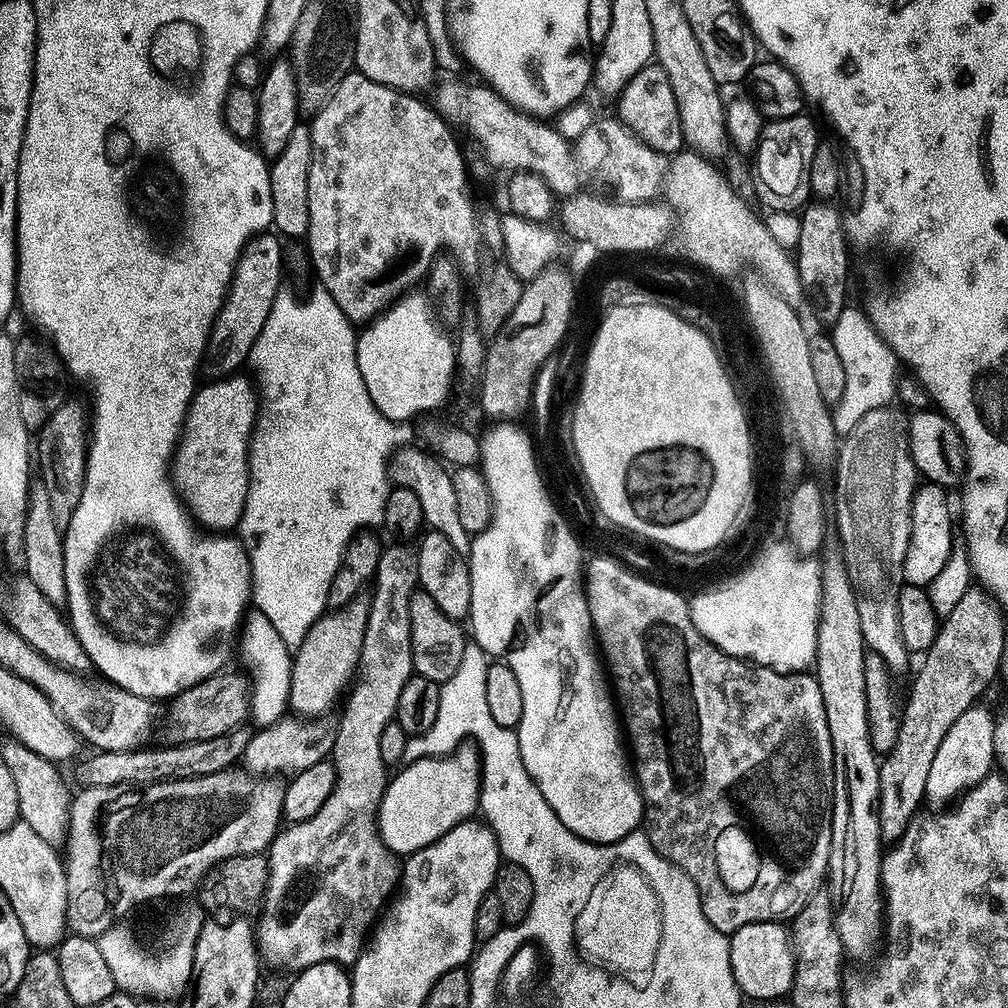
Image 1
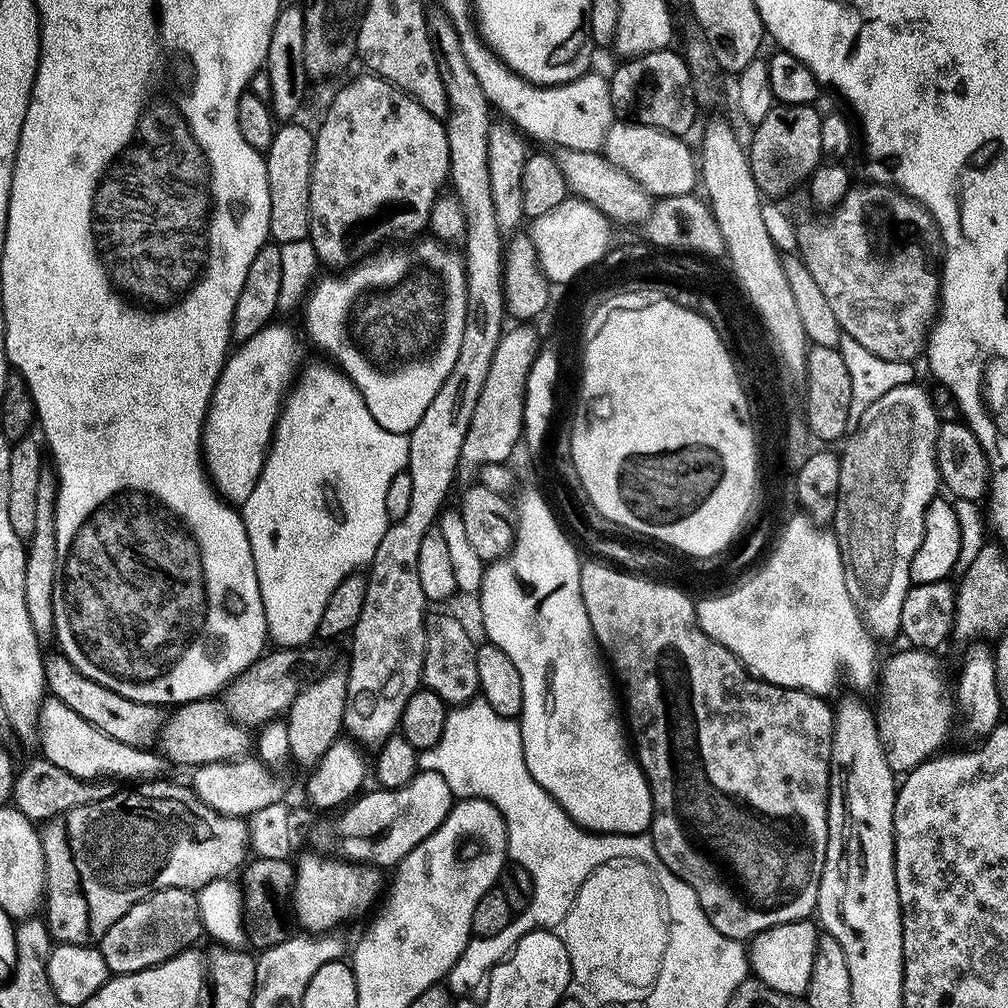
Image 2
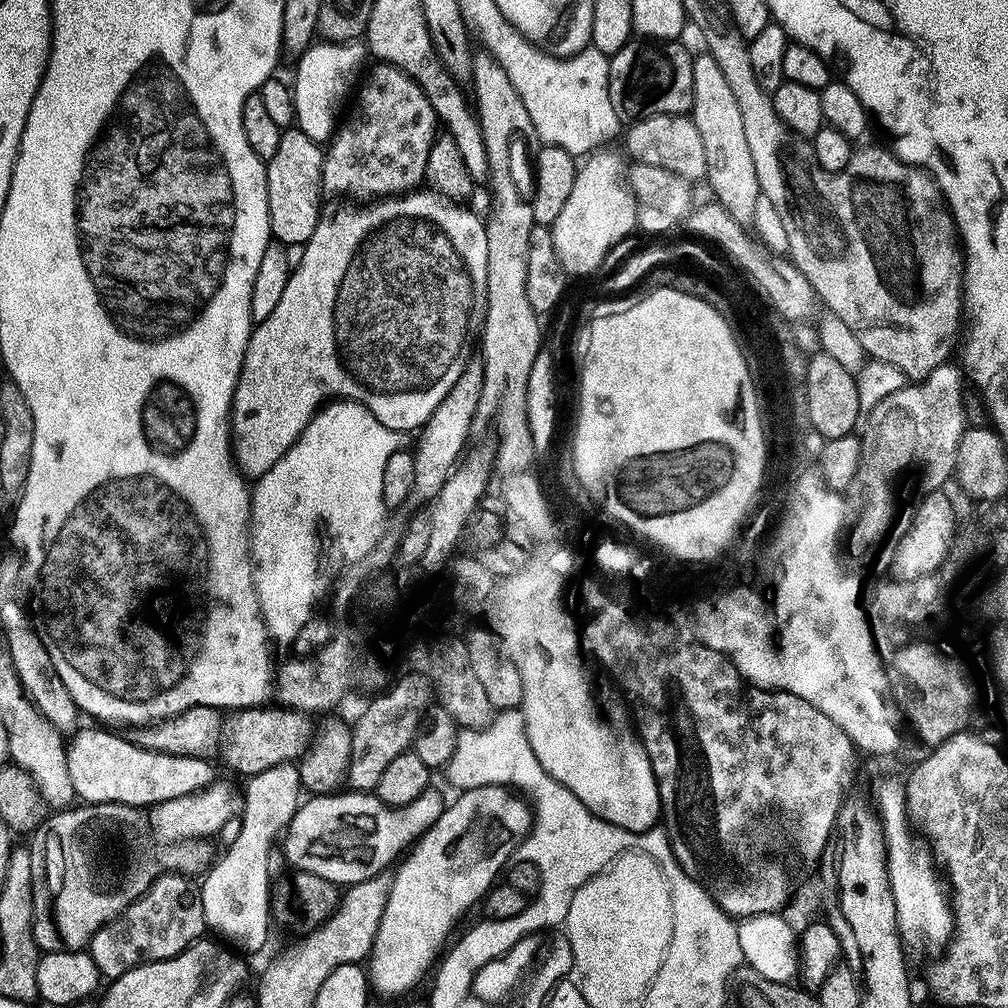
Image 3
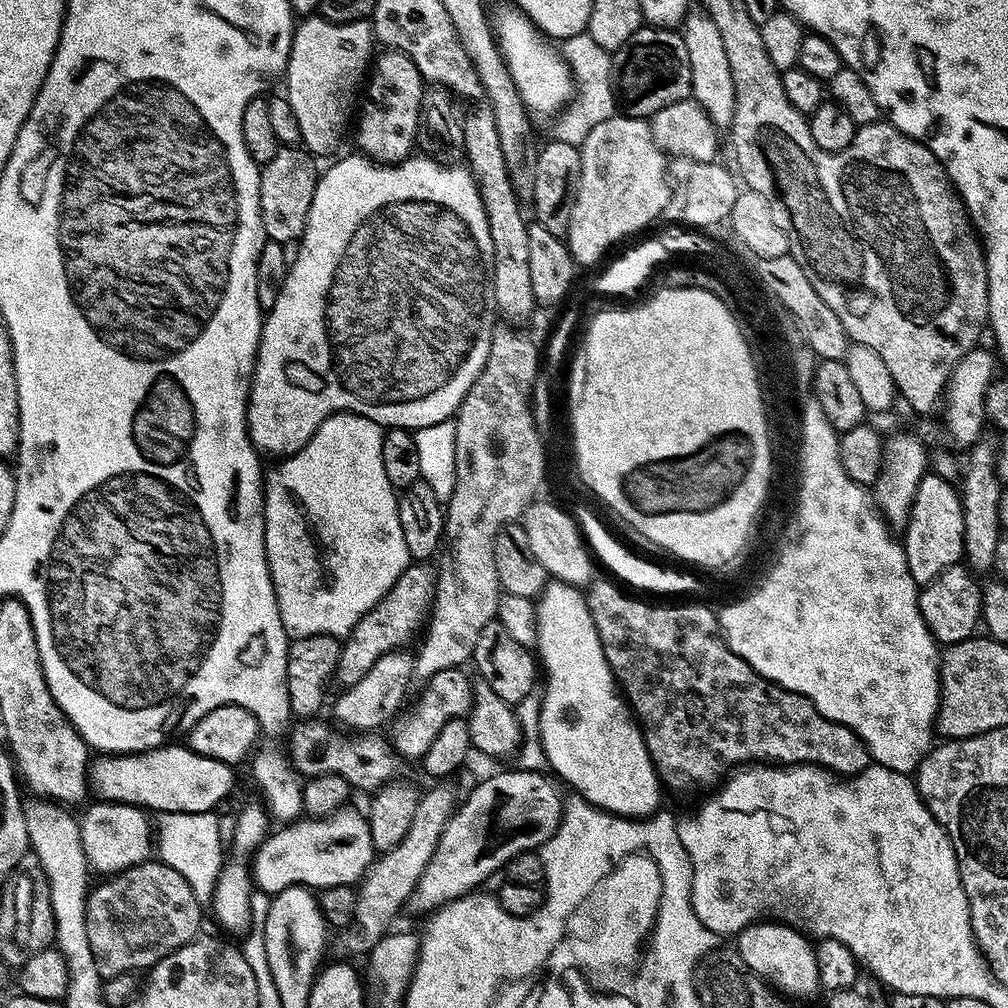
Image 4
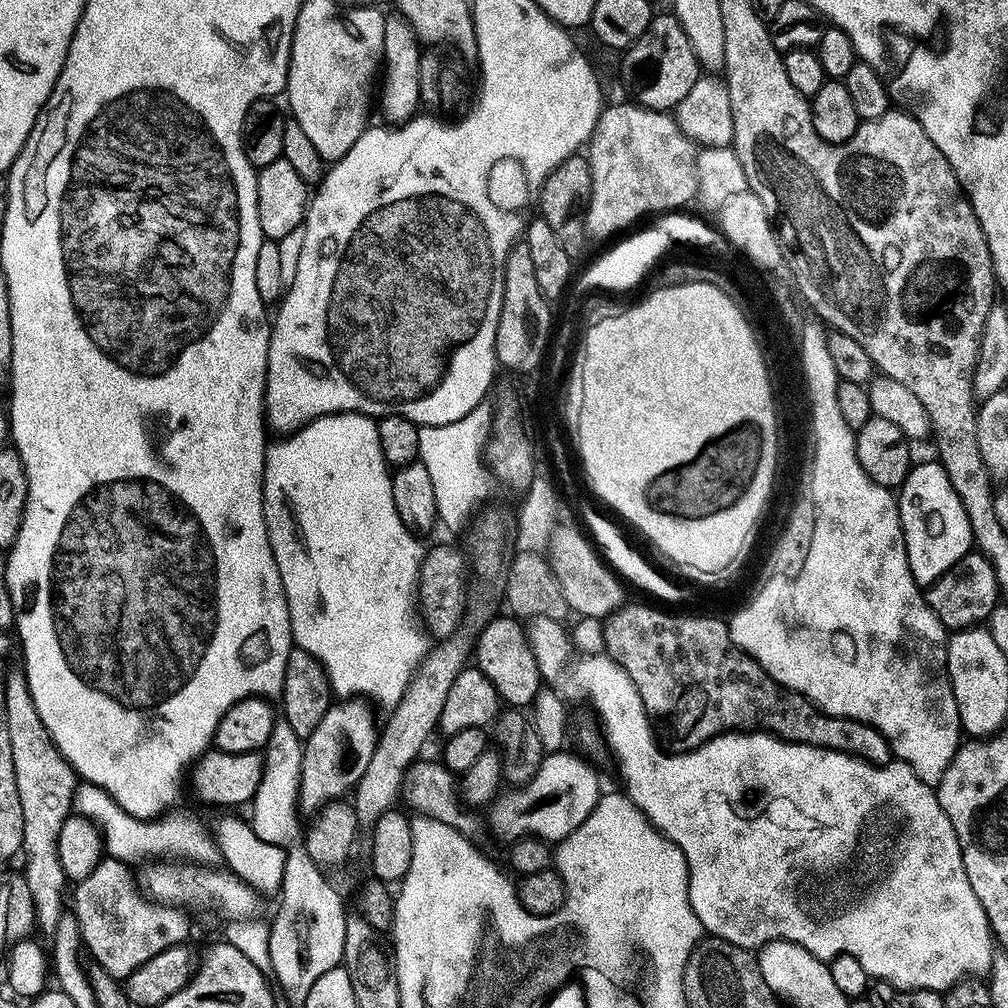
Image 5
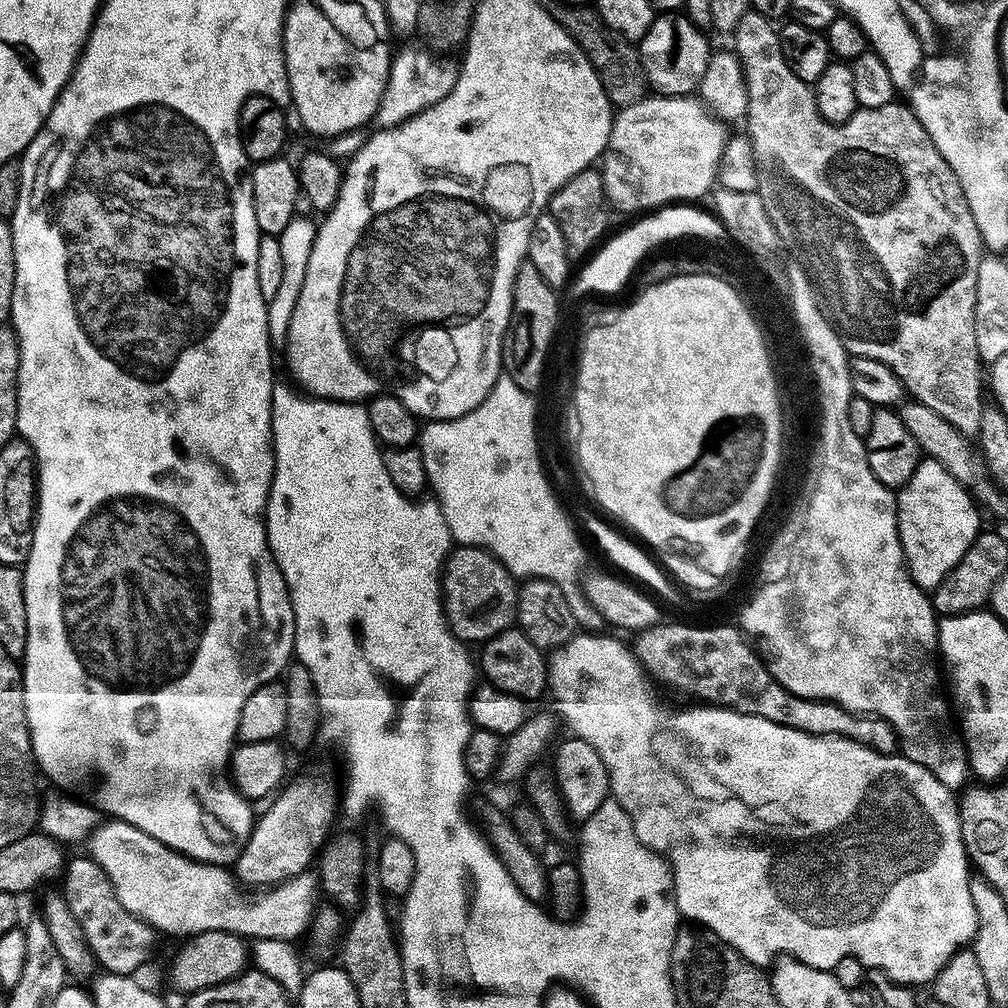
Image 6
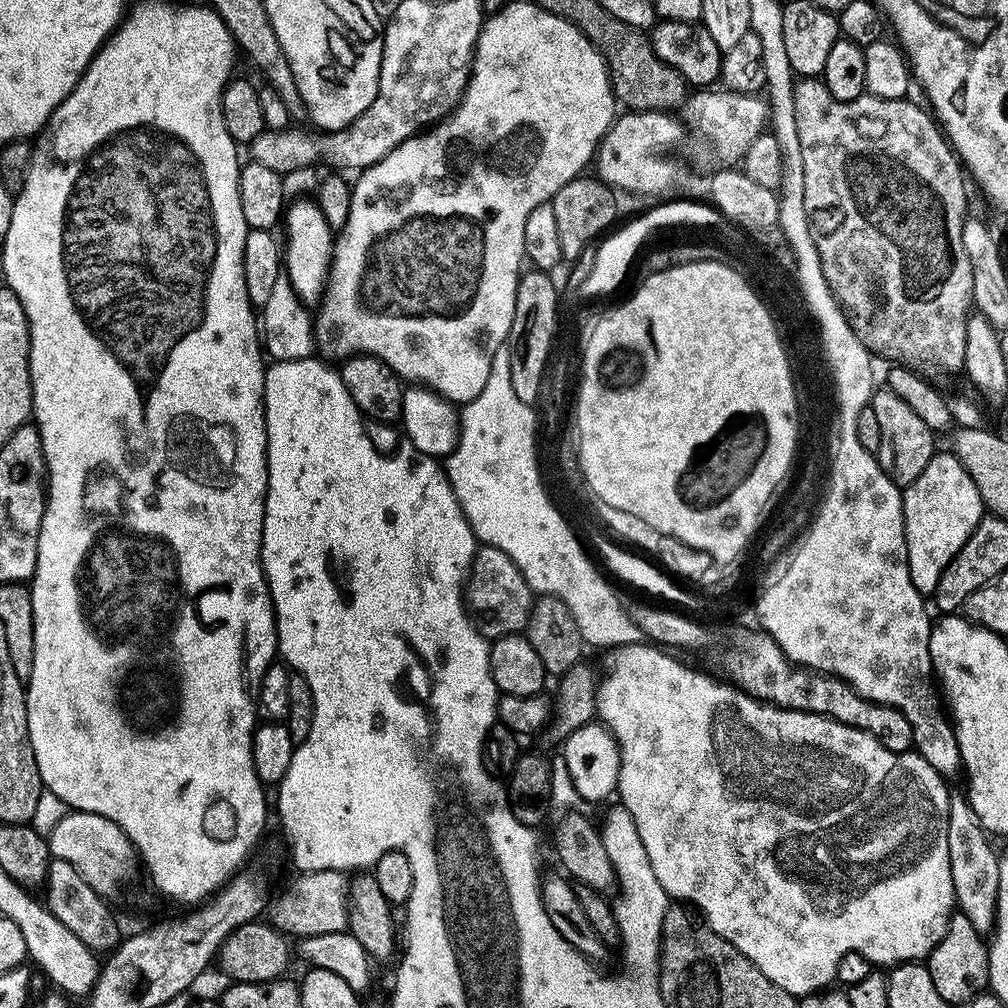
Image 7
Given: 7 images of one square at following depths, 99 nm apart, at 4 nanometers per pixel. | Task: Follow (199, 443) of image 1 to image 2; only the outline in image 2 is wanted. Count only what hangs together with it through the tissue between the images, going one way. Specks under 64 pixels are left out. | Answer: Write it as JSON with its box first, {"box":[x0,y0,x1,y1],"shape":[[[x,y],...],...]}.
{"box":[200,322,300,506],"shape":[[[273,322],[268,324],[254,338],[243,341],[240,348],[231,353],[224,362],[218,382],[214,386],[212,401],[208,403],[208,413],[204,419],[204,437],[200,443],[204,457],[204,467],[213,488],[223,499],[233,506],[242,506],[246,498],[258,486],[258,478],[264,469],[268,457],[268,447],[272,445],[272,435],[276,429],[276,419],[280,417],[280,409],[290,385],[298,372],[296,359],[300,356],[300,348],[296,345],[296,336],[284,324]]]}

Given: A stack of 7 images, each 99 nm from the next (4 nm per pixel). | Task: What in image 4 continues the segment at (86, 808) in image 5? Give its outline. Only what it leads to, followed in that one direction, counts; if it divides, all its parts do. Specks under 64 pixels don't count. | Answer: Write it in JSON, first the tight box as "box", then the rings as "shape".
{"box":[156,811,226,906],"shape":[[[213,811],[165,812],[156,822],[156,852],[161,863],[186,878],[202,906],[213,898],[216,883],[226,864],[226,844],[222,842],[222,828],[216,815]]]}

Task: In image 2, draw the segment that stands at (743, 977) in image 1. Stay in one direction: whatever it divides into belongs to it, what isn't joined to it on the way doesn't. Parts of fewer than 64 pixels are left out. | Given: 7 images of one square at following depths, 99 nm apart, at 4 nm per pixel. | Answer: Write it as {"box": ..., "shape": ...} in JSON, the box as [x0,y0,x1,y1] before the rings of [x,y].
{"box":[746,919,818,997],"shape":[[[811,919],[795,920],[759,932],[746,948],[751,975],[782,994],[803,997],[808,991],[817,939],[818,928]]]}

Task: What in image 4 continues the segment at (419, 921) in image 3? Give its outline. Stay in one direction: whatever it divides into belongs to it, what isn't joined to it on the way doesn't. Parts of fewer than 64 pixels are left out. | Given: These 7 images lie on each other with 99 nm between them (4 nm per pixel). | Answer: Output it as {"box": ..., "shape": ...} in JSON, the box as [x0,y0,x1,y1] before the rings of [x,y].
{"box":[411,772,565,910],"shape":[[[496,772],[485,778],[481,784],[472,788],[468,797],[459,801],[458,807],[446,822],[442,838],[438,842],[435,854],[430,858],[422,878],[412,894],[411,903],[420,908],[435,910],[459,896],[469,895],[487,876],[503,869],[508,861],[520,852],[531,852],[539,849],[558,830],[560,820],[564,817],[565,797],[560,796],[561,785],[551,775],[544,772]]]}

